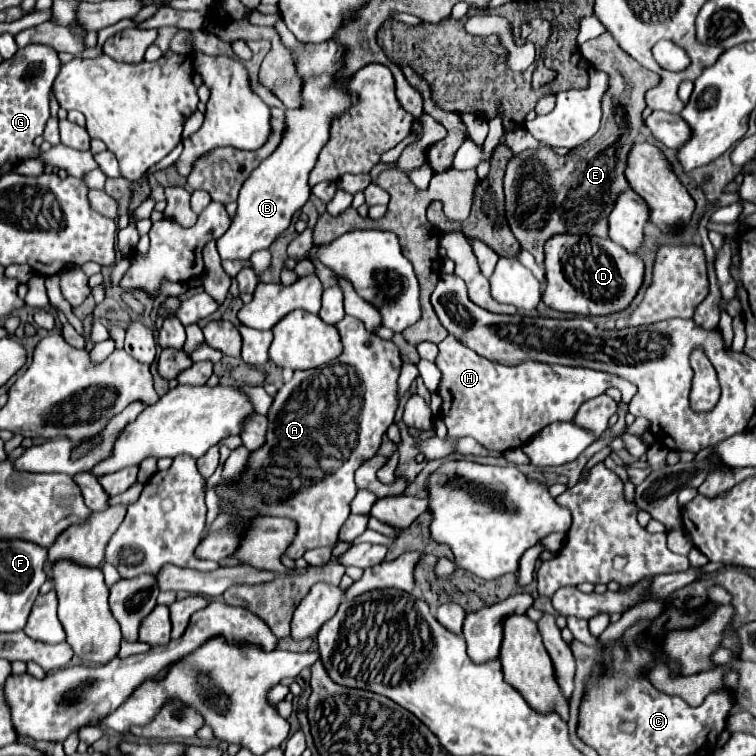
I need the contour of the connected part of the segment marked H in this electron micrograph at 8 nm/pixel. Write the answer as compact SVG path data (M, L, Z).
M448 335L438 349L440 355L436 365L442 371L438 395L442 397L442 419L448 427L448 455L456 453L456 441L462 437L472 437L484 447L496 451L522 447L532 439L532 435L550 423L572 421L584 401L602 395L608 387L618 387L626 395L626 401L636 395L636 385L604 371L548 365L538 361L526 361L514 367L500 365L480 357L452 335Z

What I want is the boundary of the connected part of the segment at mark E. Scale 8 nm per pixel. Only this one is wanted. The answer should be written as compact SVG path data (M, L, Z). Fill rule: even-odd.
M604 31L600 37L580 45L580 53L598 71L610 73L608 91L602 97L602 127L600 131L568 155L556 155L552 147L540 145L534 153L522 151L508 163L504 177L506 219L522 245L530 251L540 267L544 267L544 243L556 233L578 233L608 237L608 215L616 197L630 185L624 177L626 157L636 141L646 107L644 93L658 85L658 75L636 63L626 51L618 53L620 45Z

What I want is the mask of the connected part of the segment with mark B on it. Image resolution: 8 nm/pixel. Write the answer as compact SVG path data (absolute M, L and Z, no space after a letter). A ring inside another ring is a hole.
M278 21L274 25L284 41L284 45L288 49L294 51L294 55L298 57L298 73L302 75L304 79L304 89L302 89L302 101L304 101L304 107L298 109L298 111L286 111L286 133L284 133L284 139L282 143L278 145L278 149L268 157L264 159L254 171L252 175L244 181L242 189L240 189L240 195L238 195L238 209L236 209L236 215L232 219L232 225L230 229L216 241L216 247L218 247L218 253L222 259L250 259L254 251L260 251L260 249L268 249L272 245L272 241L284 231L288 229L292 217L296 211L300 211L304 207L304 203L308 201L310 197L310 185L308 185L308 173L312 171L316 159L318 159L318 153L322 149L322 145L326 145L328 141L328 127L330 127L330 121L344 113L350 105L354 105L354 95L350 95L346 89L342 89L342 81L346 79L338 79L338 81L332 81L332 77L336 75L338 69L342 69L344 65L344 49L342 45L338 45L336 41L322 41L318 45L312 45L312 43L302 43L298 41L290 31L288 27L284 25L284 21Z

